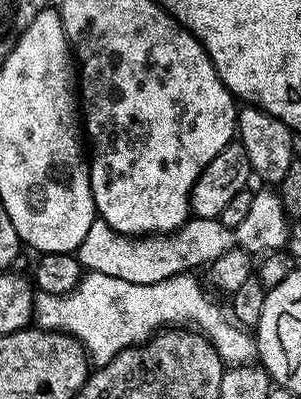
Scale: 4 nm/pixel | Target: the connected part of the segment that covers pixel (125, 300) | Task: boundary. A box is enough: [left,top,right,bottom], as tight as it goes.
[32,271,258,366]

